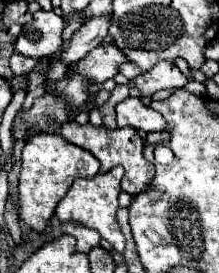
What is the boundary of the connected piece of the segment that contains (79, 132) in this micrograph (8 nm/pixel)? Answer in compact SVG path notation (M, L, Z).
M65 121L61 125L61 137L67 139L69 143L77 145L77 147L83 147L87 151L91 151L99 161L101 161L101 171L107 173L109 169L113 169L115 165L123 165L125 169L125 177L123 177L123 191L127 191L129 195L137 195L141 191L145 191L153 179L153 165L143 157L143 139L139 137L139 133L133 129L133 127L123 127L123 129L115 129L113 131L113 137L111 137L111 131L103 125L95 127L91 123L85 123L85 125L79 125L77 121Z

